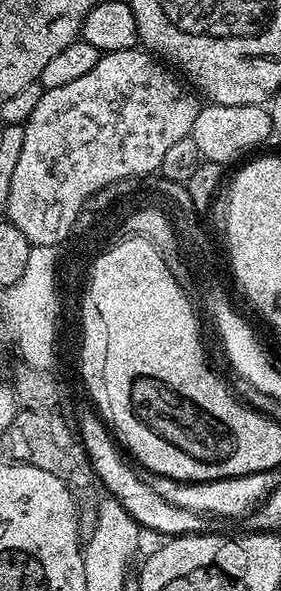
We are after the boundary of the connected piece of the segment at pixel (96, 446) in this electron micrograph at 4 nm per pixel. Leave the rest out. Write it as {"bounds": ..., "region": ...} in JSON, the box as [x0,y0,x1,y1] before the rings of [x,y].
{"bounds":[78,410,209,538],"region":[[[89,410],[89,412],[82,414],[80,412],[78,423],[86,454],[89,455],[89,460],[93,464],[93,470],[96,471],[99,483],[102,488],[105,488],[103,491],[107,495],[113,496],[136,519],[141,529],[148,531],[149,528],[152,532],[161,532],[164,538],[195,536],[209,531],[209,517],[190,510],[182,510],[178,506],[170,506],[166,502],[166,498],[162,498],[158,494],[154,494],[154,490],[150,490],[147,479],[143,475],[140,477],[139,474],[141,475],[141,473],[129,463],[125,453],[118,447],[109,425],[95,411]]]}

